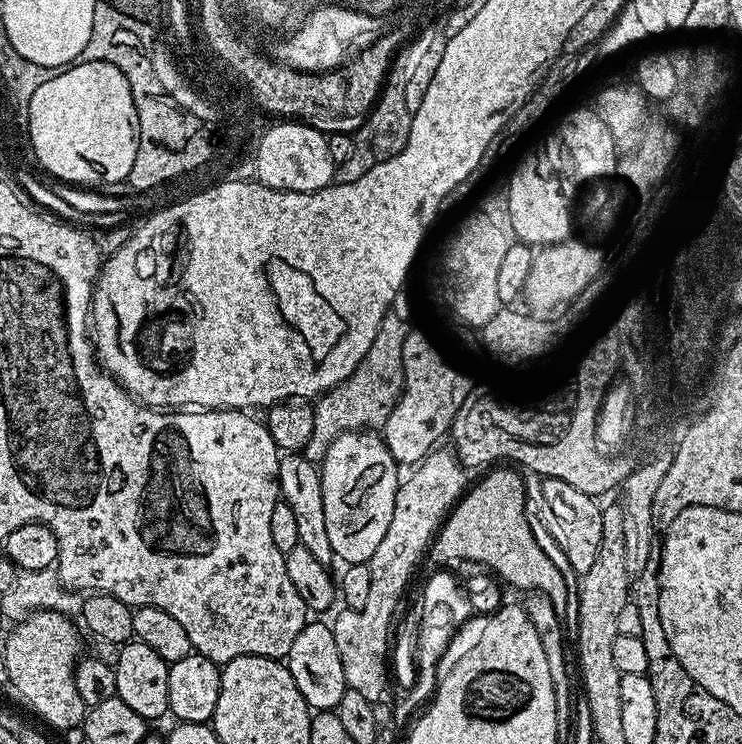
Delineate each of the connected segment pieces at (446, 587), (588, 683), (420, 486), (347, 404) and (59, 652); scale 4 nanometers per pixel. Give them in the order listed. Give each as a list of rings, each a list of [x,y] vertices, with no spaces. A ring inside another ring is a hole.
[[[438,570],[438,573],[432,575],[422,594],[422,612],[418,614],[417,634],[416,634],[416,680],[415,686],[407,689],[402,699],[394,710],[394,720],[398,724],[404,723],[415,715],[415,712],[435,693],[437,666],[440,664],[442,654],[448,649],[452,636],[460,628],[461,624],[467,621],[473,613],[469,597],[458,588],[455,580],[446,572],[446,570]]]
[[[619,503],[603,511],[602,541],[590,570],[583,573],[578,591],[578,662],[582,676],[582,691],[587,696],[591,724],[596,716],[622,716],[621,674],[611,655],[614,638],[618,636],[619,612],[630,602],[630,571],[627,566],[623,510]]]
[[[440,451],[429,452],[411,469],[412,477],[409,480],[407,477],[396,491],[394,518],[390,518],[390,527],[382,542],[378,542],[378,550],[374,550],[367,562],[370,595],[366,597],[366,606],[357,612],[340,610],[336,621],[330,624],[334,643],[338,645],[338,655],[342,658],[345,685],[373,702],[380,702],[390,685],[390,633],[397,619],[396,607],[408,588],[408,579],[419,566],[420,559],[423,556],[425,559],[441,524],[466,491],[466,472],[460,461],[451,451]]]
[[[395,314],[385,316],[384,321],[378,326],[378,334],[374,334],[374,342],[370,342],[370,350],[366,350],[366,358],[362,358],[362,362],[358,362],[356,369],[341,384],[323,393],[315,401],[312,408],[313,433],[310,434],[310,442],[306,442],[302,453],[310,463],[319,465],[326,454],[326,450],[334,442],[334,438],[338,438],[343,432],[383,429],[386,418],[390,418],[390,414],[395,410],[396,404],[400,400],[400,391],[404,389],[402,346],[406,342],[410,331],[410,325],[408,324],[409,321],[405,317]]]
[[[50,611],[29,612],[28,616],[15,625],[16,628],[4,640],[4,656],[2,662],[6,666],[8,684],[20,695],[20,700],[36,716],[41,716],[52,728],[78,728],[83,725],[86,706],[82,702],[82,694],[78,694],[76,685],[76,665],[81,659],[81,629],[75,628],[73,621],[62,613]]]

